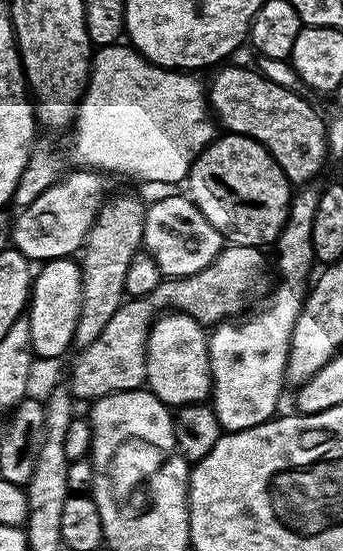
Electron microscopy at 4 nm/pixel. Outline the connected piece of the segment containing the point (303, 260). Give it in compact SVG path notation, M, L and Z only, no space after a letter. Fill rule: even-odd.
M314 184L304 185L292 196L287 222L279 233L278 241L274 242L279 286L268 295L267 302L256 313L248 312L242 319L228 319L210 330L207 339L211 360L209 401L217 415L219 426L226 432L245 431L271 420L276 416L278 409L275 408L283 397L283 385L288 384L287 360L293 327L297 323L297 315L301 315L309 292L311 265L316 264L313 219L317 215L320 190L315 188Z

